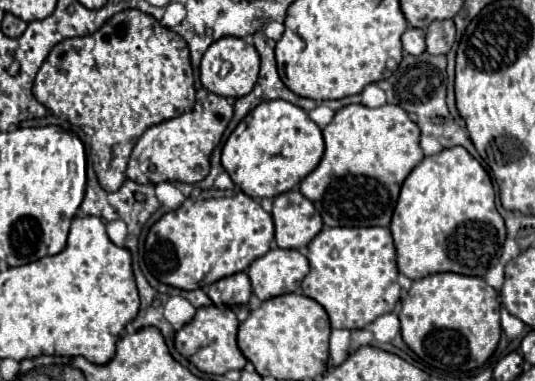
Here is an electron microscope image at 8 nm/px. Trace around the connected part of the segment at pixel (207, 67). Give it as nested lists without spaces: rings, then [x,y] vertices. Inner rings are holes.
[[[227,36],[227,38],[213,42],[201,60],[201,84],[209,92],[223,96],[223,98],[241,98],[245,94],[249,94],[257,82],[257,76],[259,76],[259,54],[257,54],[255,46],[247,44],[241,38]],[[223,62],[229,62],[231,70],[227,72],[225,78],[219,78],[219,68],[223,68]]]

